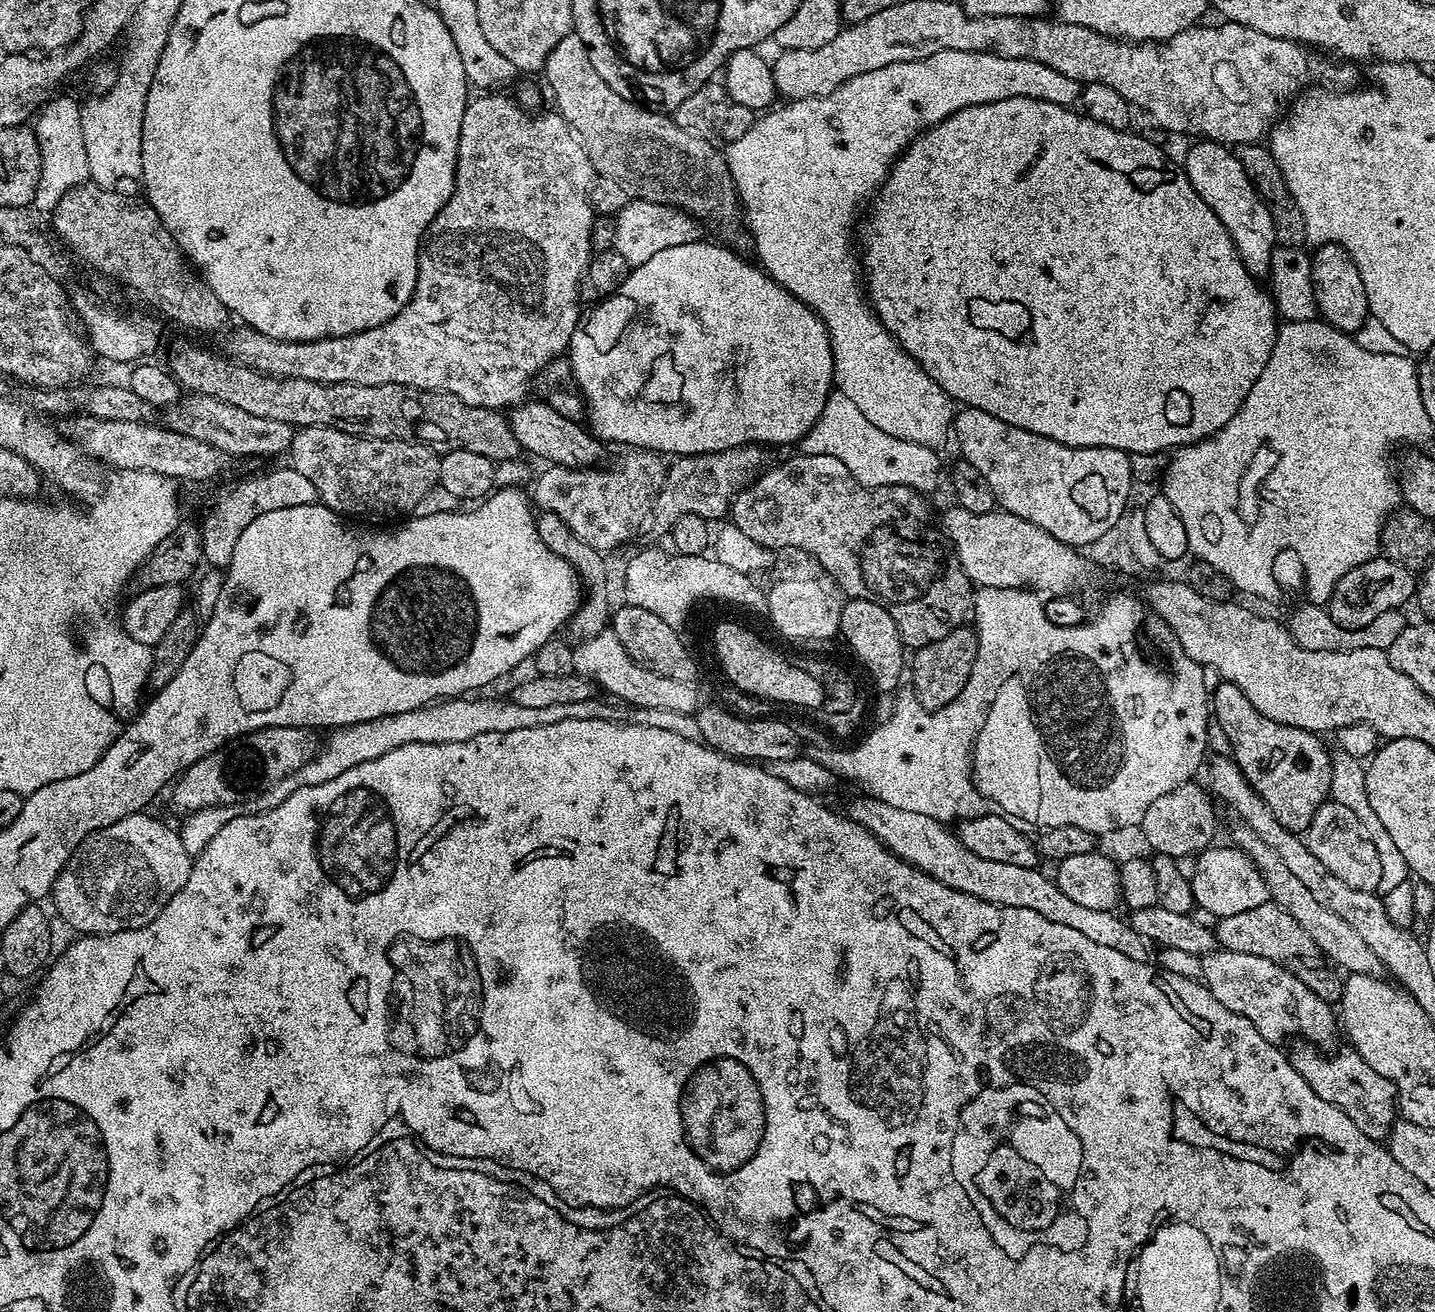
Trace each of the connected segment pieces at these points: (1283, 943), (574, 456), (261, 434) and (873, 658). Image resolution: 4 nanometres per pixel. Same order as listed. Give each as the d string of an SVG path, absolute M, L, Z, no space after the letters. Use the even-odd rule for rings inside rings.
M1269 902L1262 906L1254 906L1254 910L1242 910L1242 914L1223 917L1215 925L1214 931L1219 945L1225 952L1237 952L1238 954L1254 954L1258 958L1266 958L1277 962L1299 961L1308 958L1311 952L1317 951L1317 946L1302 930L1302 926L1291 914L1275 902Z
M528 398L515 405L508 416L510 430L518 438L521 449L532 456L541 456L548 464L561 464L567 468L587 468L603 454L605 445L592 435L583 423L562 418L539 398Z
M181 395L180 399L168 406L163 414L165 414L163 423L171 431L181 432L190 438L198 438L198 442L206 442L210 446L214 446L228 458L232 458L232 456L276 456L279 452L287 453L292 447L293 425L286 422L274 422L270 418L258 418L238 406L227 404L213 396Z
M849 599L840 612L840 636L852 647L860 664L872 675L872 680L888 692L900 684L900 675L906 672L906 645L900 641L894 618L878 602ZM848 603L848 604L847 604Z

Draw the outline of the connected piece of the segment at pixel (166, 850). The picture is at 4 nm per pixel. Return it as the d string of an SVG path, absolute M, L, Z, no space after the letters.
M147 811L135 812L97 832L91 832L58 874L50 900L56 903L56 912L60 915L57 917L69 924L76 934L109 936L115 932L138 930L154 922L166 902L170 902L170 898L186 886L194 856L187 852L175 827L171 828L158 817L148 815Z

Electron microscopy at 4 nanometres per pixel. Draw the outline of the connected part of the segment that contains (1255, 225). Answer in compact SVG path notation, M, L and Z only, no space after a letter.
M1201 139L1182 160L1184 173L1190 178L1190 186L1218 214L1218 222L1226 226L1230 238L1236 247L1236 253L1242 258L1246 270L1254 277L1264 278L1273 271L1272 255L1278 246L1274 234L1274 218L1256 192L1256 187L1246 178L1242 162L1238 162L1235 151L1229 145L1218 144L1214 140Z

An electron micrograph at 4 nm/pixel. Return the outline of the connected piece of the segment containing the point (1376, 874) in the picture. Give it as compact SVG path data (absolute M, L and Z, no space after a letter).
M1329 799L1314 814L1306 833L1308 848L1312 851L1311 859L1326 866L1334 878L1354 886L1354 890L1376 892L1382 877L1382 865L1374 845L1365 836L1364 828L1354 811L1342 806L1337 800Z

